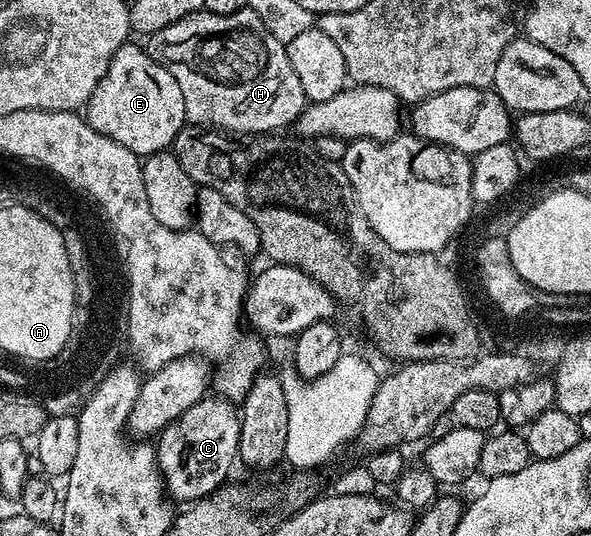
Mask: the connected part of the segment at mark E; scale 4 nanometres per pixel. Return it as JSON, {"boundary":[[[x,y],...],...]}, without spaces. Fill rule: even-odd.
{"boundary":[[[128,42],[119,48],[109,62],[97,90],[93,90],[85,105],[85,119],[93,126],[93,130],[113,138],[113,142],[121,142],[121,146],[140,158],[151,156],[154,152],[168,151],[174,145],[177,134],[188,123],[185,98],[181,98],[181,86],[177,86],[167,67],[148,52],[142,52],[134,42]]]}

